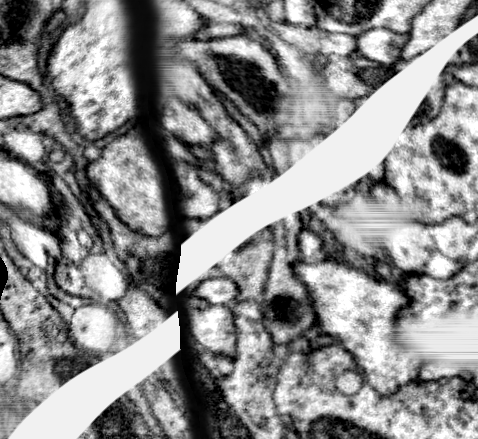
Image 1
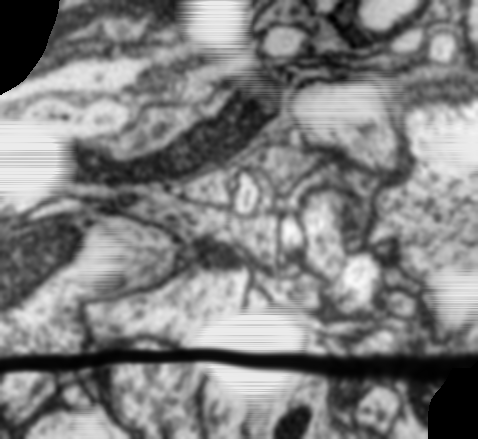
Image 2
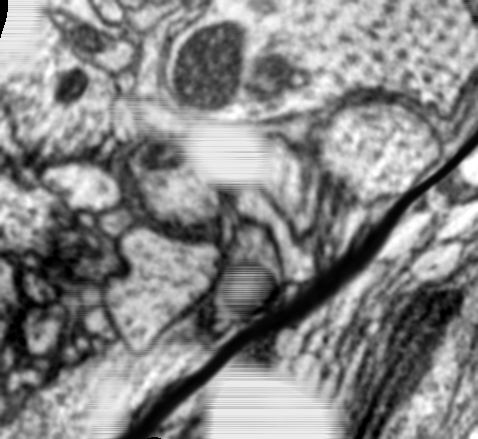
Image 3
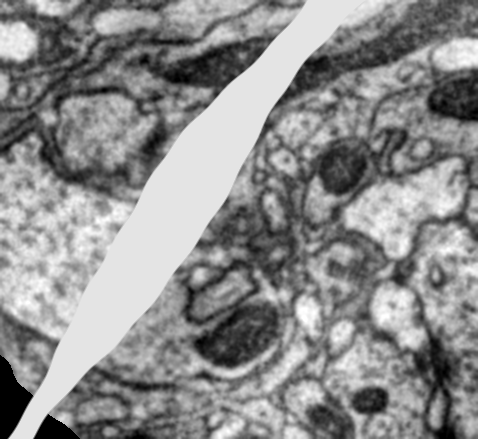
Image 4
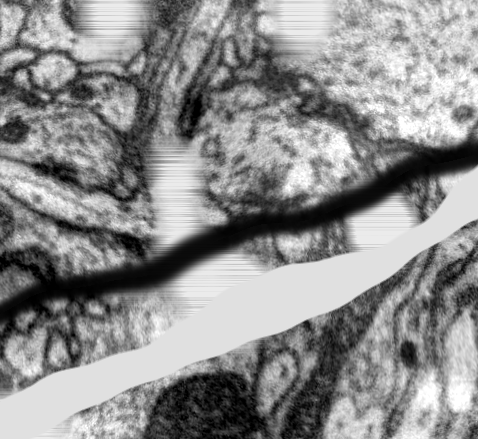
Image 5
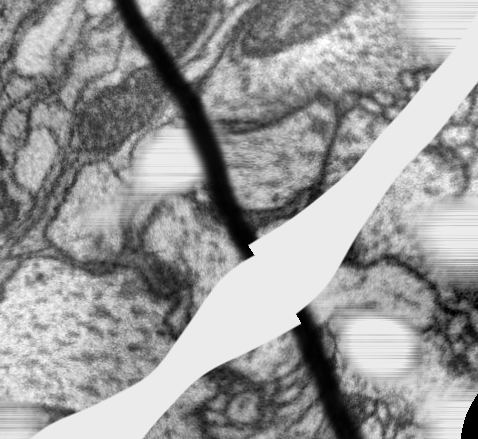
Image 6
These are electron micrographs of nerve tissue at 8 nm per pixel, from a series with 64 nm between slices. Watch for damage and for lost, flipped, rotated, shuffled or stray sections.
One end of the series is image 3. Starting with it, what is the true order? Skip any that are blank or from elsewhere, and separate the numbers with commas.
3, 4, 1, 2, 6, 5

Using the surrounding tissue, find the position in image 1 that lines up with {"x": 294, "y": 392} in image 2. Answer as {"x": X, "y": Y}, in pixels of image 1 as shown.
{"x": 425, "y": 168}

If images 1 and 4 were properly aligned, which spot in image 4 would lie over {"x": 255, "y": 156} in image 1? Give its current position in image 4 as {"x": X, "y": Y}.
{"x": 266, "y": 277}

